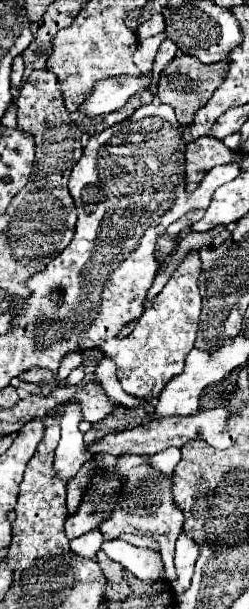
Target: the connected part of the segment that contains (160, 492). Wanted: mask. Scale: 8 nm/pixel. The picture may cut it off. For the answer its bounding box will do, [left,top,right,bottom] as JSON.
[100,454,184,582]

